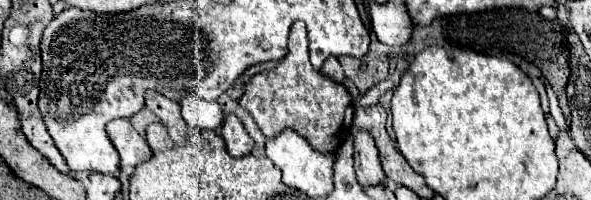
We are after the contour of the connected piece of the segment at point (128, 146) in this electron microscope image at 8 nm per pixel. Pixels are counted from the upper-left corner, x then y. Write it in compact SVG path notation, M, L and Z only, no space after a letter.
M128 118L112 120L106 128L120 154L122 168L132 168L132 166L138 166L138 164L150 160L152 150L148 146L148 142L132 128Z

